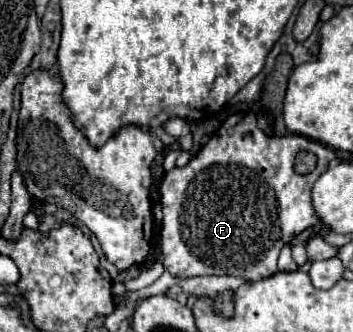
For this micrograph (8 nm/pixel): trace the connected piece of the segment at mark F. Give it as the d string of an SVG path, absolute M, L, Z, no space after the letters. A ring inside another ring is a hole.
M237 113L229 116L223 123L218 132L208 140L208 144L184 166L184 168L174 168L170 170L164 178L162 178L162 184L160 184L160 198L162 198L162 208L164 208L164 220L162 220L162 232L160 232L160 262L166 266L166 270L172 274L172 276L178 276L178 278L190 278L190 276L204 276L204 274L228 274L228 276L240 276L244 278L246 282L252 282L252 280L262 280L262 278L268 278L274 274L274 258L278 262L278 254L282 250L282 246L286 246L294 236L298 236L300 232L304 232L308 226L314 226L318 222L318 216L316 216L316 210L312 206L312 196L310 196L310 190L314 186L314 182L318 180L318 176L328 168L330 160L336 158L334 150L320 144L320 142L314 142L306 136L298 136L298 134L288 134L288 136L282 136L282 138L270 138L266 136L258 126L256 126L256 116L249 113ZM298 152L312 152L316 154L318 158L318 166L310 172L310 174L296 174L294 172L294 158Z

